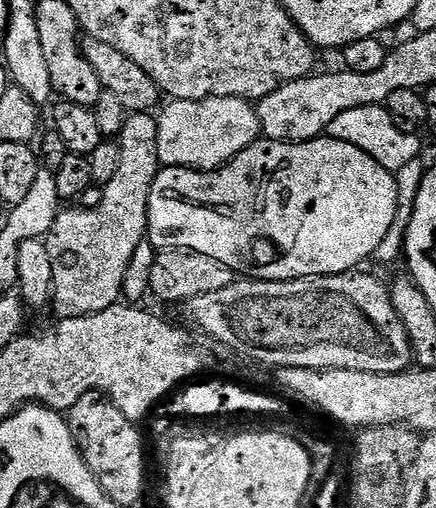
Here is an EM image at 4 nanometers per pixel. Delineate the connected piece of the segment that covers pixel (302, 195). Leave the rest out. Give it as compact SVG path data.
M321 135L314 141L270 141L261 139L254 142L246 151L242 151L232 161L218 169L205 171L203 169L174 169L161 168L154 179L150 191L148 204L148 231L146 240L152 244L153 249L163 251L166 249L189 249L198 255L210 255L210 259L218 259L218 263L226 263L233 274L243 275L248 279L258 281L293 281L307 277L325 277L350 273L361 268L360 265L368 256L376 253L378 243L386 239L390 227L398 211L398 187L396 186L395 172L387 170L371 158L366 152L350 143L340 142L334 138Z

